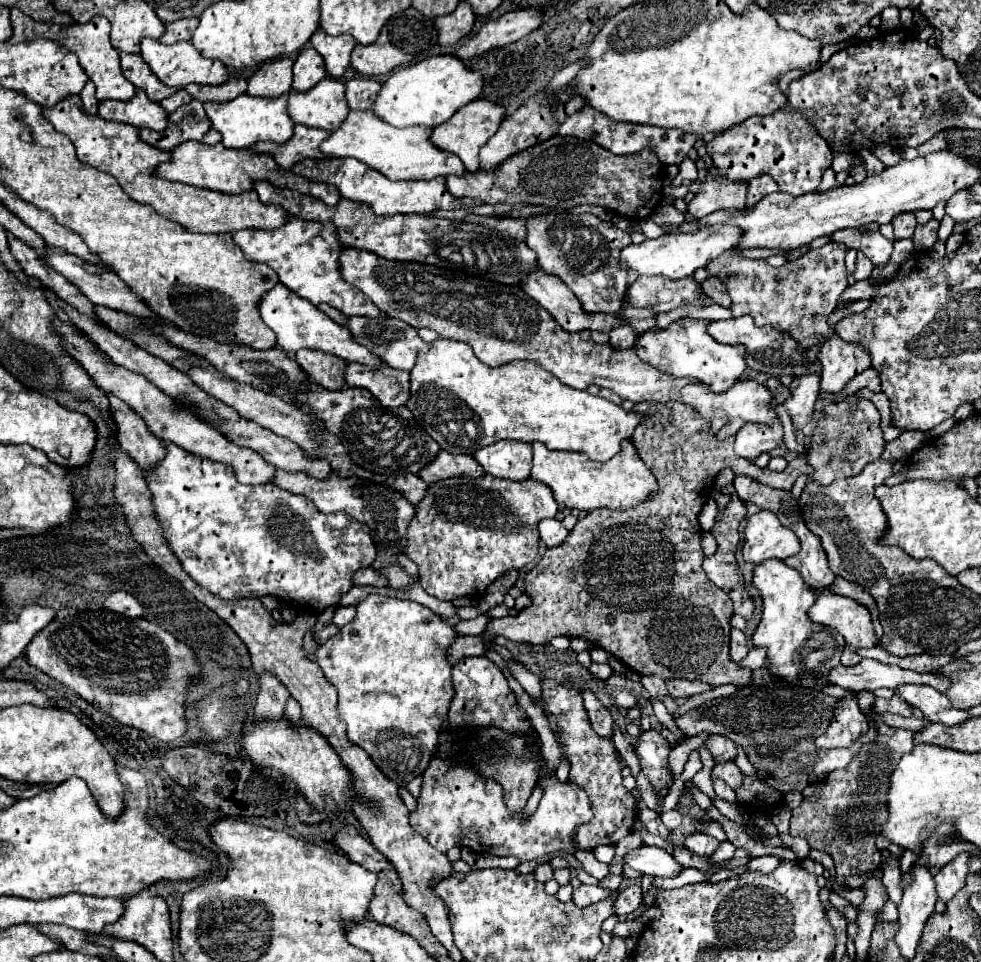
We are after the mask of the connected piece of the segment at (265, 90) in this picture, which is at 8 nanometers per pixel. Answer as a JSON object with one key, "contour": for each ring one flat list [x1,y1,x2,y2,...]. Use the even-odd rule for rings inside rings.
{"contour":[[274,60,264,62,258,72,248,80,250,96,278,98,284,92,290,92,292,86,292,60]]}

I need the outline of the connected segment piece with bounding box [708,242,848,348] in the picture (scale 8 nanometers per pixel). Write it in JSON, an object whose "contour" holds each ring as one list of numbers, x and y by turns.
{"contour":[[830,242,818,250,786,262,780,268,772,268,766,260,748,260,728,252,716,262,708,264,710,276,720,278,730,288,732,314,734,316,752,316,756,324,770,324,786,334,792,334,804,348,818,344,818,336,828,338,828,314,834,310,838,296,846,290,846,246,840,242]]}

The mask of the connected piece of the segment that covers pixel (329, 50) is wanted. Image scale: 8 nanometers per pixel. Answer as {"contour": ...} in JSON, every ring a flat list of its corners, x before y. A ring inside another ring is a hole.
{"contour":[[318,30,310,42,312,42,312,48,316,48,316,52,320,52,320,56,324,58,328,76,340,78,350,64,350,54,356,46,356,40,350,34,330,36,324,30]]}

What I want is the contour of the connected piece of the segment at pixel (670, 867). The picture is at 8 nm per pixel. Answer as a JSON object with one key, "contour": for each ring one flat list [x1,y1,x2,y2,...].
{"contour":[[642,846,632,850,624,862,634,870,654,878,674,878,684,870,684,866,680,866,664,848,658,846]]}

